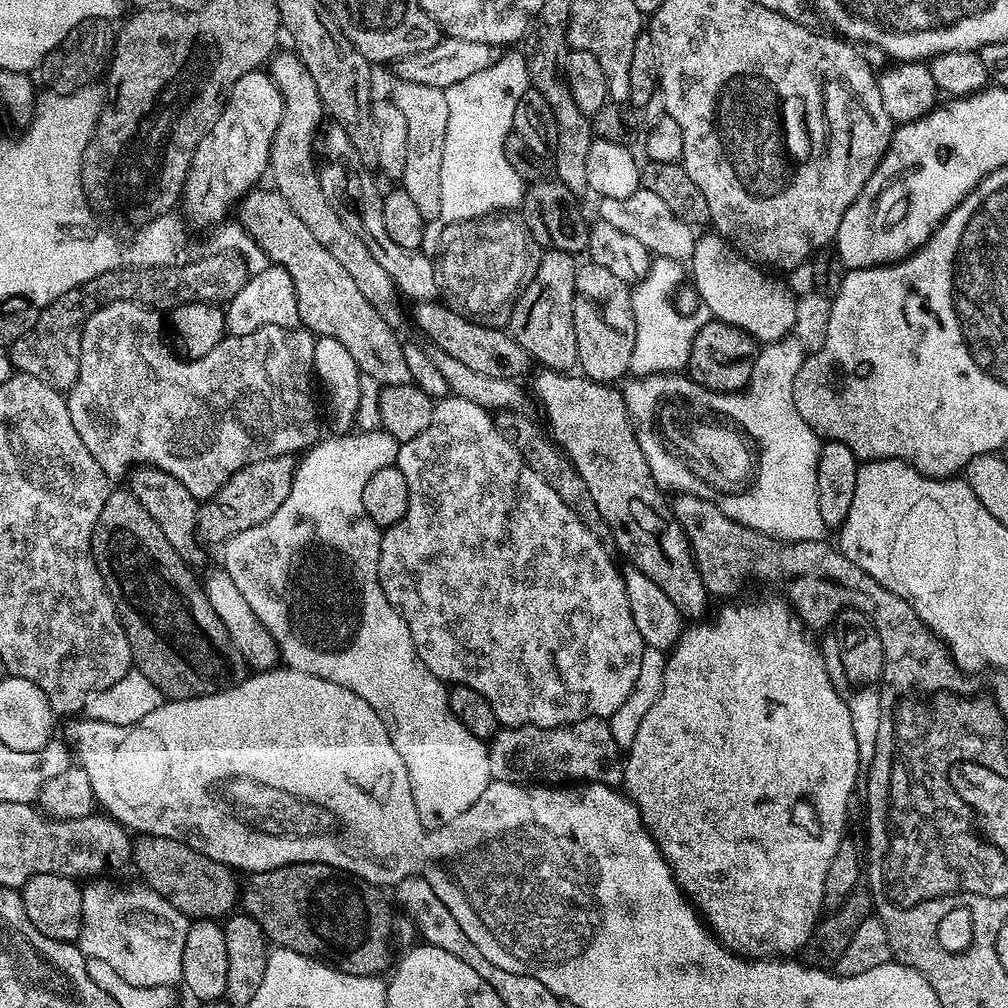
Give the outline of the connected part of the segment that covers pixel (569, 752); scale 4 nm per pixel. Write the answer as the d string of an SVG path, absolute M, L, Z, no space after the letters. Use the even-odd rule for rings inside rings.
M604 718L579 720L557 728L535 728L533 724L527 724L524 728L501 727L500 731L487 741L487 745L493 780L529 786L537 782L543 782L548 786L568 786L573 782L620 786L624 782L622 749L614 742L614 734L610 734L610 726Z

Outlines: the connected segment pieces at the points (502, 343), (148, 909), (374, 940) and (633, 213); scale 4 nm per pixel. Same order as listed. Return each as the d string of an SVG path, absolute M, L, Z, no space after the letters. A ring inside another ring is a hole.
M421 300L413 303L412 320L416 328L425 336L427 343L433 348L442 350L454 358L454 362L462 362L469 370L474 370L483 376L499 380L515 381L530 365L528 351L518 346L516 339L503 328L487 328L468 320L458 314L443 302L436 300Z
M96 878L82 888L82 926L78 947L88 960L106 962L130 986L166 986L182 981L182 949L189 919L147 886L119 888Z
M287 864L274 870L253 872L247 880L242 888L243 911L258 922L275 947L294 950L303 956L319 957L346 974L380 976L389 971L393 960L388 939L394 936L394 920L392 924L388 900L377 885L325 864Z
M639 187L629 197L621 200L606 197L601 199L599 203L599 223L609 224L634 238L638 238L638 242L642 242L642 246L646 246L653 257L673 262L691 261L697 238L693 225L684 224L679 220L670 210L670 206L666 206L666 202L662 202L662 198L650 194L650 190Z

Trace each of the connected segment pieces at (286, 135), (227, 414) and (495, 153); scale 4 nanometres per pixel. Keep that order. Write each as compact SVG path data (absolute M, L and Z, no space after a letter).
M280 50L273 55L270 75L284 99L282 122L274 134L270 161L270 180L272 176L271 183L275 191L280 192L286 202L290 202L290 210L294 210L294 214L298 214L298 218L302 218L302 222L310 226L310 234L314 234L314 238L318 238L318 242L322 242L322 246L326 246L330 255L346 269L346 274L354 278L358 290L362 290L362 295L366 297L366 302L370 302L370 306L380 311L382 318L391 328L399 329L401 301L398 299L396 283L392 281L390 274L386 274L386 270L382 270L374 254L370 254L370 250L366 250L360 239L344 225L334 206L330 206L324 186L320 182L318 156L314 145L318 140L317 133L325 123L326 111L315 88L314 79L307 72L300 57L292 50Z
M114 302L107 304L104 308L99 308L82 330L82 338L78 345L80 354L78 378L72 383L71 388L67 389L66 399L70 410L70 422L74 422L74 430L78 430L78 438L82 438L86 450L90 450L94 462L98 462L105 476L124 478L129 475L133 465L152 465L153 468L173 475L179 482L182 482L183 486L186 486L187 490L190 490L190 494L196 496L197 501L203 502L213 496L238 470L254 462L262 462L266 458L303 453L321 439L320 420L316 417L316 404L312 401L312 384L314 388L312 359L316 345L313 333L307 330L288 331L283 328L263 328L256 330L254 334L228 336L218 347L210 350L210 354L197 360L189 360L181 358L175 351L172 353L168 349L167 342L160 337L160 316L161 313L155 308L144 308L134 302Z
M512 52L509 56L501 55L496 63L491 68L482 70L478 74L470 74L470 78L466 78L462 82L454 82L454 86L444 89L446 94L446 106L450 110L450 118L446 118L446 146L442 149L442 214L440 215L444 220L460 220L467 214L467 216L475 216L480 218L484 214L489 213L490 207L499 214L507 213L508 208L519 209L524 198L524 189L526 182L516 173L514 166L510 166L510 162L504 153L504 143L506 138L513 135L512 123L514 122L514 106L518 106L518 98L522 98L522 94L526 94L526 90L530 87L528 78L528 61L523 55L520 56L516 52Z

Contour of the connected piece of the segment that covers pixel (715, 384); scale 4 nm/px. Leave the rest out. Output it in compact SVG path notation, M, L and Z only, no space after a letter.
M715 318L709 321L709 324L708 321L701 323L696 329L695 338L690 342L686 365L687 375L692 377L693 385L709 393L739 392L750 382L750 374L754 370L758 351L757 341L726 322Z

